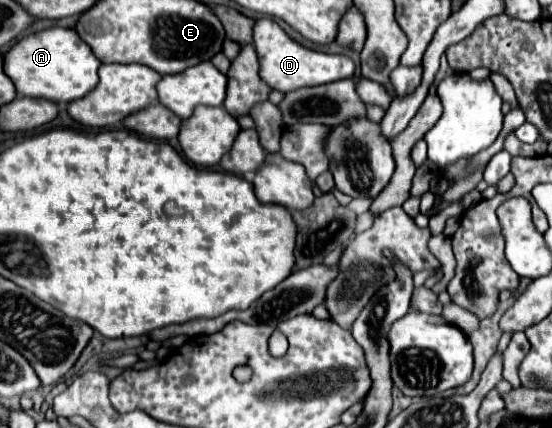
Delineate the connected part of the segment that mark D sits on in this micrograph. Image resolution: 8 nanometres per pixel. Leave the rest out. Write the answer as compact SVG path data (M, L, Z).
M259 19L253 29L253 39L255 39L259 63L261 63L263 81L271 89L277 89L281 93L289 93L289 91L303 89L303 87L325 85L331 81L339 81L343 77L353 77L355 63L351 61L351 57L307 49L301 43L293 41L273 19Z

